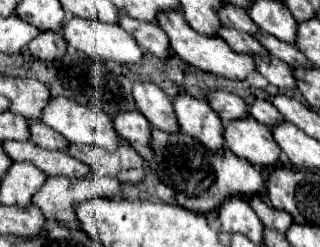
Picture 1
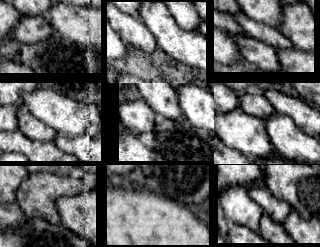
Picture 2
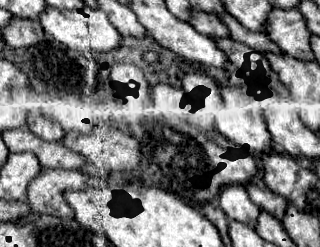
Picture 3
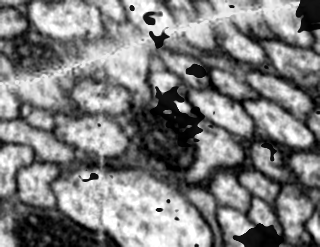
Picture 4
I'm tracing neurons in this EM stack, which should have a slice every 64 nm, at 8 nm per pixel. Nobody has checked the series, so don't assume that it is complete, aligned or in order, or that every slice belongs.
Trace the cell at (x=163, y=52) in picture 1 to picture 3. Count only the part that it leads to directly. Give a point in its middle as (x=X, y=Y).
(x=125, y=21)

